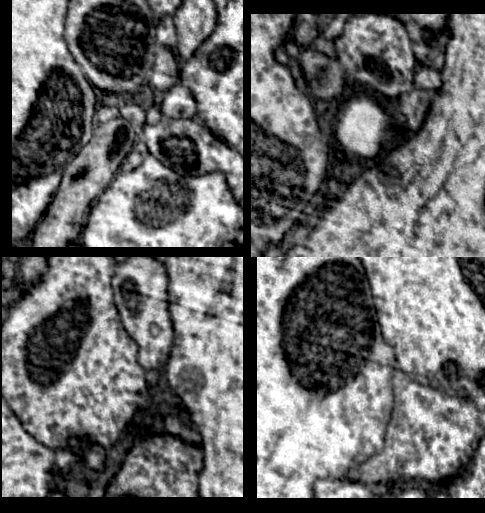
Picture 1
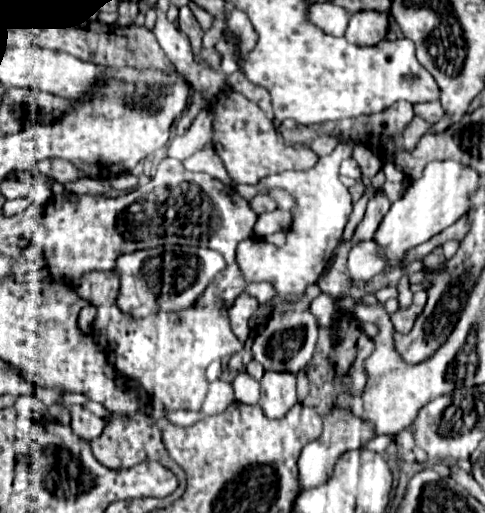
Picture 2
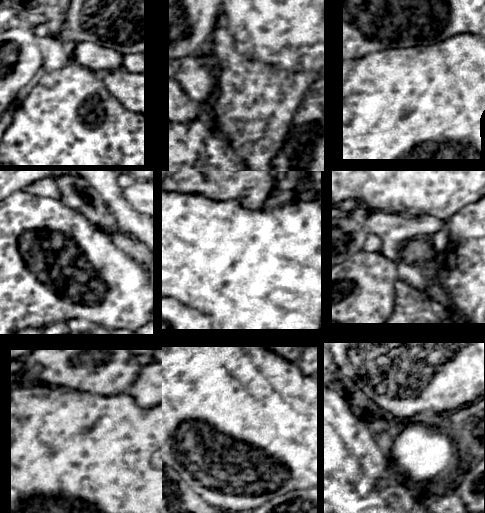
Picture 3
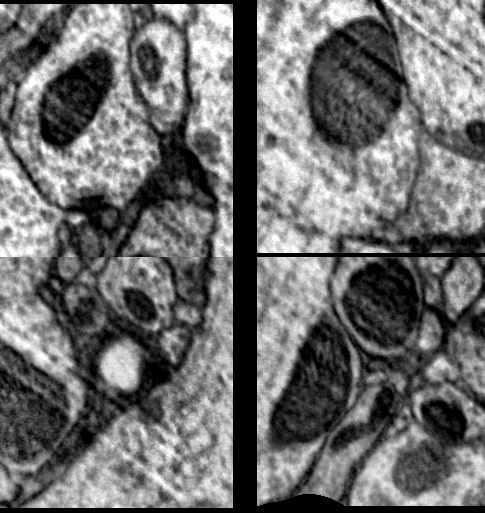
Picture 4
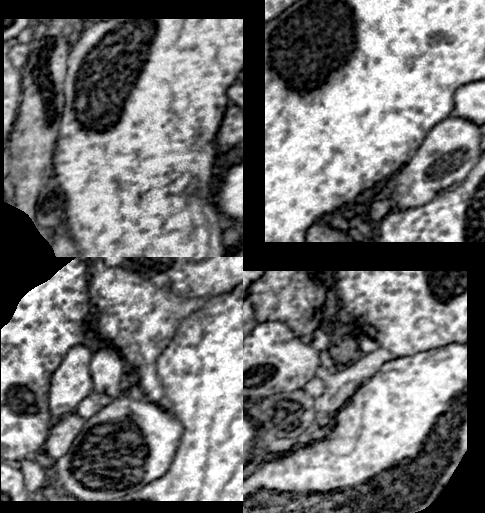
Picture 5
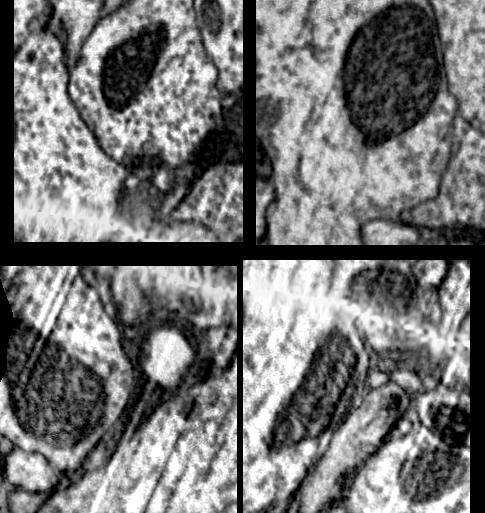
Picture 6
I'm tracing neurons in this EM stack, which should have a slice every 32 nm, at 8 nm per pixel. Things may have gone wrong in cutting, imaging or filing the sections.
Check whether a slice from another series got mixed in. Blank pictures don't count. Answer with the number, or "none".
2

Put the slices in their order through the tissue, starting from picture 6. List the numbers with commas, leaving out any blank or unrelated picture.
6, 1, 4, 3, 5

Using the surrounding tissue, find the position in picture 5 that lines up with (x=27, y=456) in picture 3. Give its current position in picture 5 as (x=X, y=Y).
(x=337, y=129)

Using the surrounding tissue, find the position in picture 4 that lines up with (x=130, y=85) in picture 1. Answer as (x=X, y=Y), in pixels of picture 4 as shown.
(x=396, y=348)

